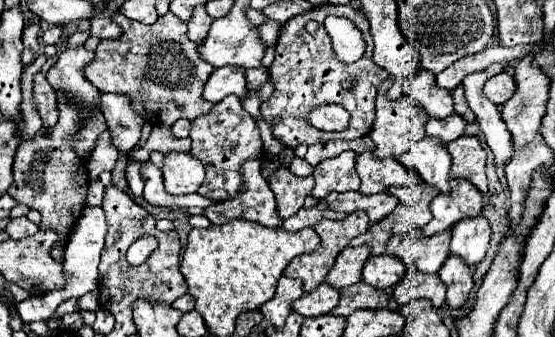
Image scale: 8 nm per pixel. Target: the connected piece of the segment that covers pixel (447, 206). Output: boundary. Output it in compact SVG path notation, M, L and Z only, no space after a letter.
M451 179L448 195L438 195L430 203L434 219L422 227L424 235L434 235L452 229L464 217L474 217L482 211L482 193L466 179Z

